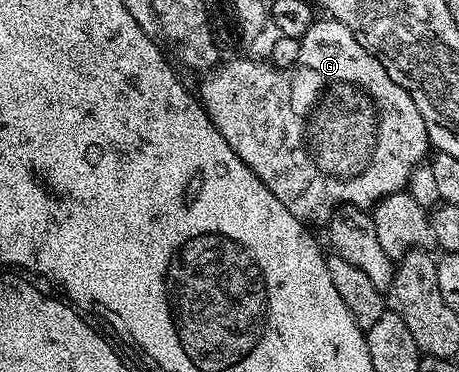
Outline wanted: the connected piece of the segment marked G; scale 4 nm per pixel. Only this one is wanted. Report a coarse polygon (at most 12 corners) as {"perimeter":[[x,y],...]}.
{"perimeter":[[343,23],[200,102],[303,223],[403,190],[432,144]]}

